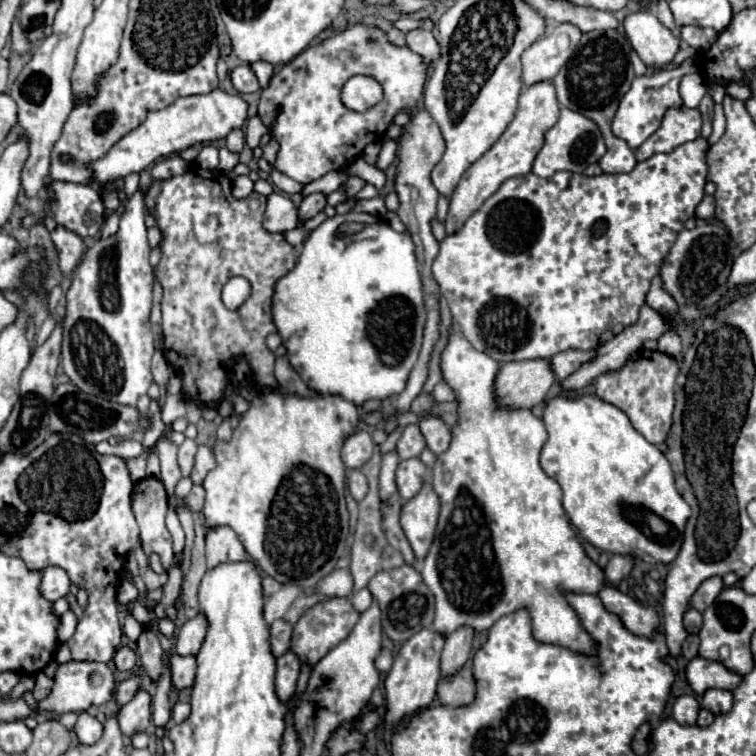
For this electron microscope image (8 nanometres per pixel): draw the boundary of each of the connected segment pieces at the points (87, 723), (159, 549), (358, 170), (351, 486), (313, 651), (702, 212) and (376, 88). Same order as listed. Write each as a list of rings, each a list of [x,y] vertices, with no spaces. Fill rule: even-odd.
[[[80,712],[74,732],[76,732],[80,744],[94,744],[102,736],[102,724],[88,712]]]
[[[142,478],[134,484],[132,512],[140,526],[142,550],[146,556],[158,554],[164,568],[168,568],[174,558],[172,536],[164,524],[166,508],[168,496],[158,478]]]
[[[362,158],[354,160],[354,162],[348,166],[346,172],[348,172],[348,176],[358,176],[358,178],[366,180],[368,184],[374,184],[376,188],[382,188],[384,182],[386,182],[384,172],[382,172],[380,168],[376,168],[376,166],[372,166],[372,164],[364,162]]]
[[[348,470],[346,478],[348,478],[348,490],[350,490],[352,498],[354,498],[356,502],[360,502],[360,500],[366,496],[366,492],[368,492],[366,476],[364,476],[360,470]]]
[[[328,598],[324,602],[318,602],[296,622],[294,632],[292,632],[290,650],[294,654],[298,654],[298,658],[306,658],[310,662],[310,666],[314,666],[330,648],[338,646],[342,640],[346,640],[350,636],[358,618],[360,618],[360,614],[354,610],[354,606],[346,598],[332,598],[332,600]]]
[[[704,196],[696,208],[698,218],[714,218],[714,196]]]
[[[354,76],[342,88],[342,102],[354,112],[364,112],[382,100],[382,86],[368,76]]]

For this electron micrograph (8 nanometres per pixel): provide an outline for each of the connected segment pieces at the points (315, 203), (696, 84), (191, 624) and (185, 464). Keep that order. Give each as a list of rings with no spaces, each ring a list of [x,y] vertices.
[[[310,194],[302,200],[300,208],[298,208],[298,220],[300,220],[300,226],[314,218],[318,212],[322,212],[322,208],[326,206],[326,196],[324,194]]]
[[[700,74],[686,76],[680,82],[680,96],[682,96],[682,100],[686,100],[688,108],[698,108],[704,94],[706,94],[706,84]]]
[[[198,614],[196,618],[188,620],[176,638],[176,654],[178,656],[196,656],[198,650],[202,648],[204,636],[206,636],[206,618]]]
[[[186,438],[182,442],[182,446],[178,448],[178,466],[182,470],[182,476],[190,476],[192,472],[192,466],[194,466],[194,456],[196,456],[196,442]]]

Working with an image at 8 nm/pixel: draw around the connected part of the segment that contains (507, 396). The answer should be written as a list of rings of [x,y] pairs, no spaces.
[[[516,360],[502,364],[496,378],[496,396],[512,408],[542,404],[556,374],[550,360]]]

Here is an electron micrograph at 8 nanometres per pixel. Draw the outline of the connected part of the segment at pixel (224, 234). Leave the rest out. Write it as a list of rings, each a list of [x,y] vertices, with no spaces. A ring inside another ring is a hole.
[[[194,168],[194,170],[188,170],[186,174],[182,176],[174,176],[170,180],[164,180],[160,184],[160,194],[156,198],[156,222],[158,222],[158,228],[164,232],[164,244],[162,244],[162,258],[158,262],[158,266],[154,268],[154,274],[156,278],[160,280],[162,284],[162,290],[164,290],[164,296],[162,296],[162,332],[164,332],[164,356],[168,360],[168,364],[180,374],[182,378],[182,390],[188,398],[192,398],[194,402],[198,402],[200,406],[218,406],[220,400],[222,400],[222,392],[224,392],[224,386],[228,384],[228,376],[230,376],[230,368],[234,366],[234,360],[238,358],[246,358],[248,364],[252,366],[252,378],[254,382],[260,386],[260,388],[278,388],[282,390],[276,380],[274,380],[274,354],[266,348],[264,340],[268,334],[276,332],[274,328],[274,320],[272,320],[272,298],[274,298],[274,284],[286,276],[294,264],[296,264],[296,248],[290,246],[288,242],[284,242],[284,236],[282,234],[270,234],[264,230],[262,226],[262,216],[264,216],[264,210],[266,210],[266,196],[258,194],[258,192],[252,192],[248,198],[244,200],[236,200],[232,196],[232,182],[226,178],[224,172],[220,170],[202,170],[202,168]],[[234,276],[244,276],[250,284],[252,284],[252,296],[234,312],[230,312],[224,304],[222,304],[222,298],[220,298],[220,292],[224,288],[224,284],[234,278]]]

